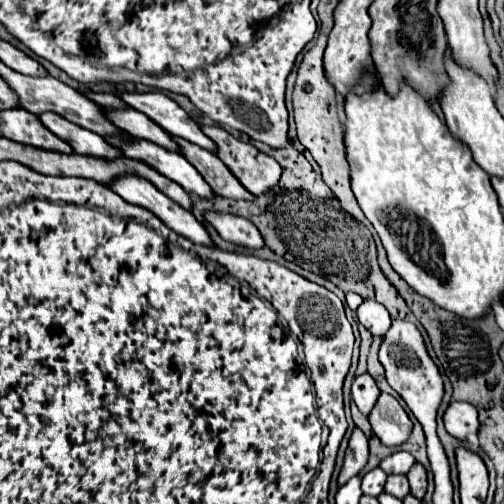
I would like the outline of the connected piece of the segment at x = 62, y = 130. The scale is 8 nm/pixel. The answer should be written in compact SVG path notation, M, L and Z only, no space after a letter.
M41 113L39 121L59 139L69 143L75 153L79 155L91 155L91 157L121 157L119 149L113 149L101 135L81 129L79 125L65 121L63 117L57 117L57 113Z

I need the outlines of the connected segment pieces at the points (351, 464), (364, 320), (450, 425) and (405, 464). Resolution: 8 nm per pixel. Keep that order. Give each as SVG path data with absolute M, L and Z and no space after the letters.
M355 427L351 433L351 439L349 439L349 447L345 451L345 461L343 461L341 473L337 477L337 483L343 485L345 481L349 481L349 477L357 475L365 467L367 459L369 459L367 437L363 435L363 431L359 427Z
M365 299L359 305L357 317L359 317L359 323L365 325L377 337L385 335L385 329L389 329L389 321L391 321L389 311L381 303L377 303L373 299Z
M451 401L449 407L445 409L443 421L445 421L445 429L461 441L467 439L469 435L477 435L479 429L477 409L465 401Z
M397 451L397 453L393 453L393 455L389 455L389 457L385 457L381 463L379 463L379 467L385 471L385 473L397 473L397 475L405 475L409 469L411 469L411 465L415 463L415 459L413 459L413 455L411 453L407 453L407 451Z

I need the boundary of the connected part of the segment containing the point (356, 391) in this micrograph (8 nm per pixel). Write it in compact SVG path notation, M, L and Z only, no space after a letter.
M369 373L355 377L351 391L353 391L353 401L359 407L359 411L363 415L369 415L369 411L373 409L373 405L377 403L377 397L379 397L379 387L373 381L373 377Z

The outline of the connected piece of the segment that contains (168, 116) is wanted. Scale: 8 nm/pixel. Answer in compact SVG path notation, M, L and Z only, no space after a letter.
M115 93L121 101L125 101L129 107L145 113L151 121L161 125L171 135L179 135L191 143L197 143L203 149L209 149L215 153L215 145L211 139L203 135L199 125L167 95L163 93Z

